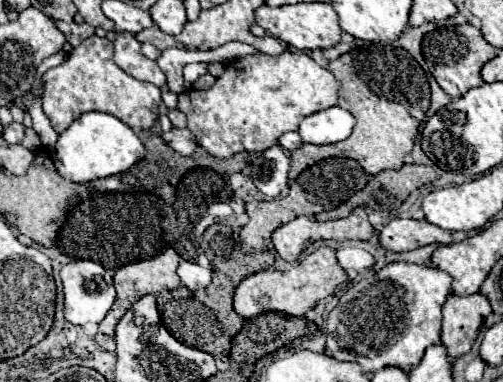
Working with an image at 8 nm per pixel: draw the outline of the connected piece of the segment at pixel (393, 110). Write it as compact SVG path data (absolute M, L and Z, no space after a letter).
M364 45L364 47L358 47L356 51L344 53L336 61L330 61L328 69L340 83L338 105L342 109L348 109L356 117L356 127L352 135L340 143L302 145L300 149L296 149L292 153L290 177L296 179L306 167L312 167L314 163L328 157L356 159L364 167L364 171L370 175L376 175L386 169L400 169L402 165L414 163L410 151L412 151L420 123L408 113L408 109L402 103L416 105L430 97L428 79L424 69L418 65L418 61L408 51L396 49L392 45Z

